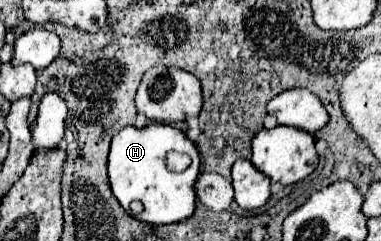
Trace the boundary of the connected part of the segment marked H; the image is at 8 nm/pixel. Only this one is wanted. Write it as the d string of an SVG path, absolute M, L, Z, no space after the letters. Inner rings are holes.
M150 122L144 128L126 126L120 132L116 132L112 138L110 156L108 156L108 180L112 194L118 198L120 206L126 212L130 212L128 206L132 200L140 200L144 204L144 210L134 218L148 224L172 224L186 220L194 214L194 206L196 206L194 182L198 178L198 164L200 158L196 146L176 126L156 124L156 122ZM170 150L186 152L192 158L190 168L186 168L180 174L166 170L164 154Z

